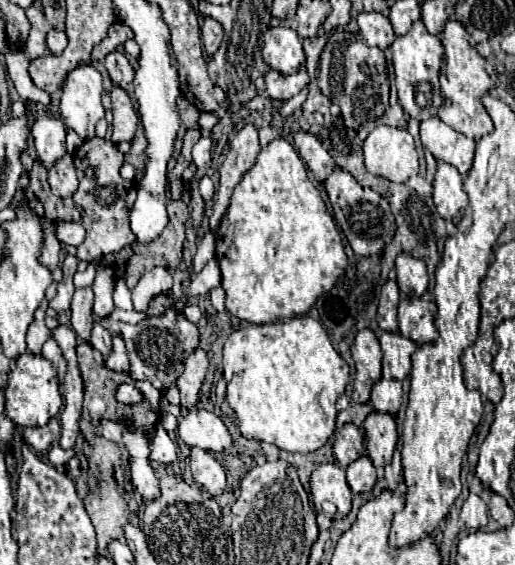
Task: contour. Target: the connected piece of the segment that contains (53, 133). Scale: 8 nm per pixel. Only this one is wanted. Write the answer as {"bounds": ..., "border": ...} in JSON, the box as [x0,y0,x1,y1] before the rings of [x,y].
{"bounds":[31,115,67,169],"border":[[[45,115],[35,119],[31,127],[35,149],[37,149],[37,161],[51,169],[67,151],[65,151],[65,125],[61,119],[53,115]]]}

